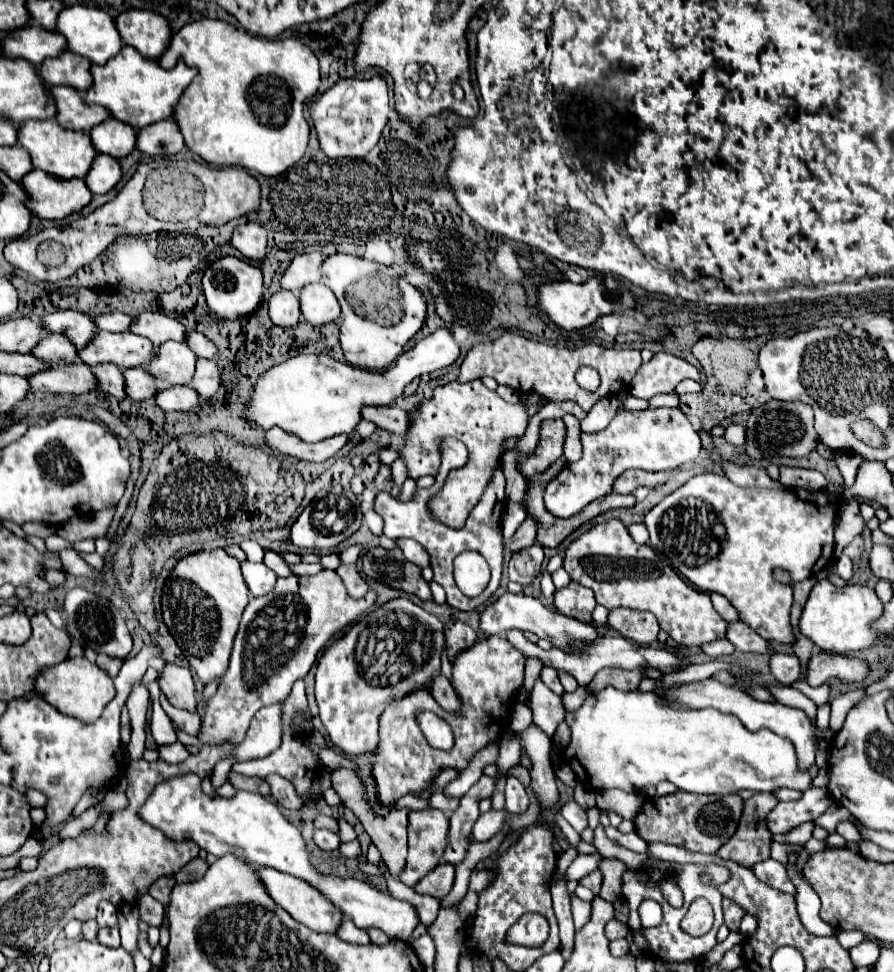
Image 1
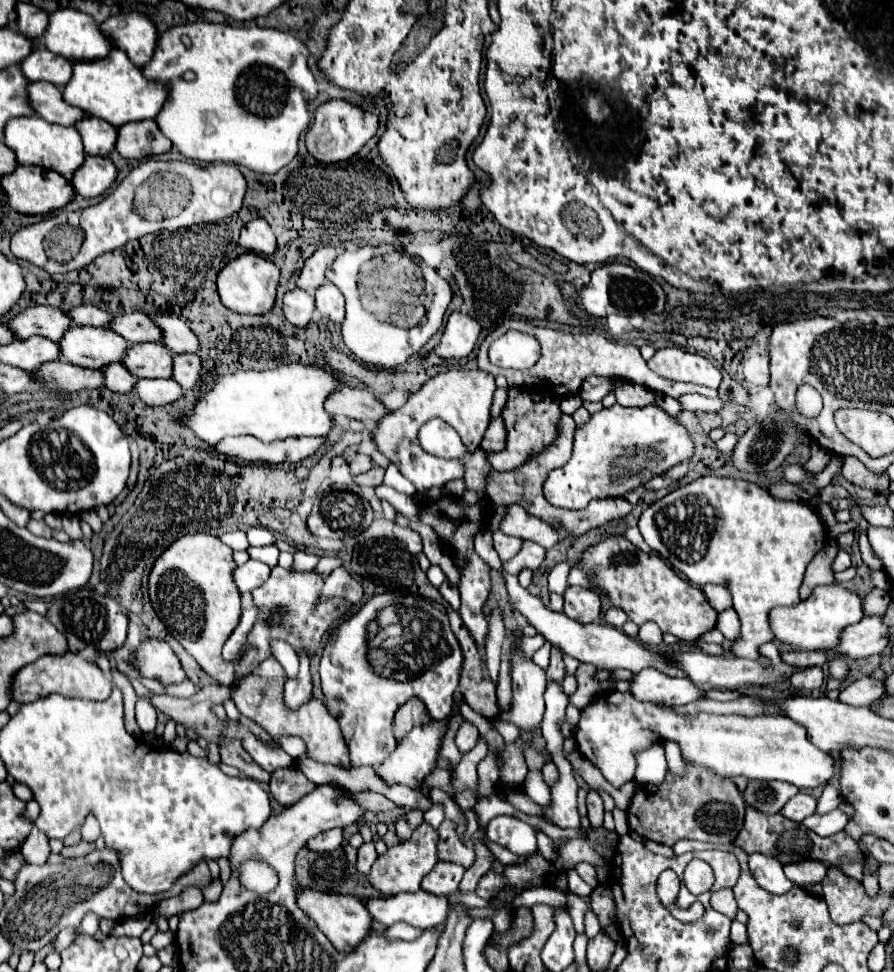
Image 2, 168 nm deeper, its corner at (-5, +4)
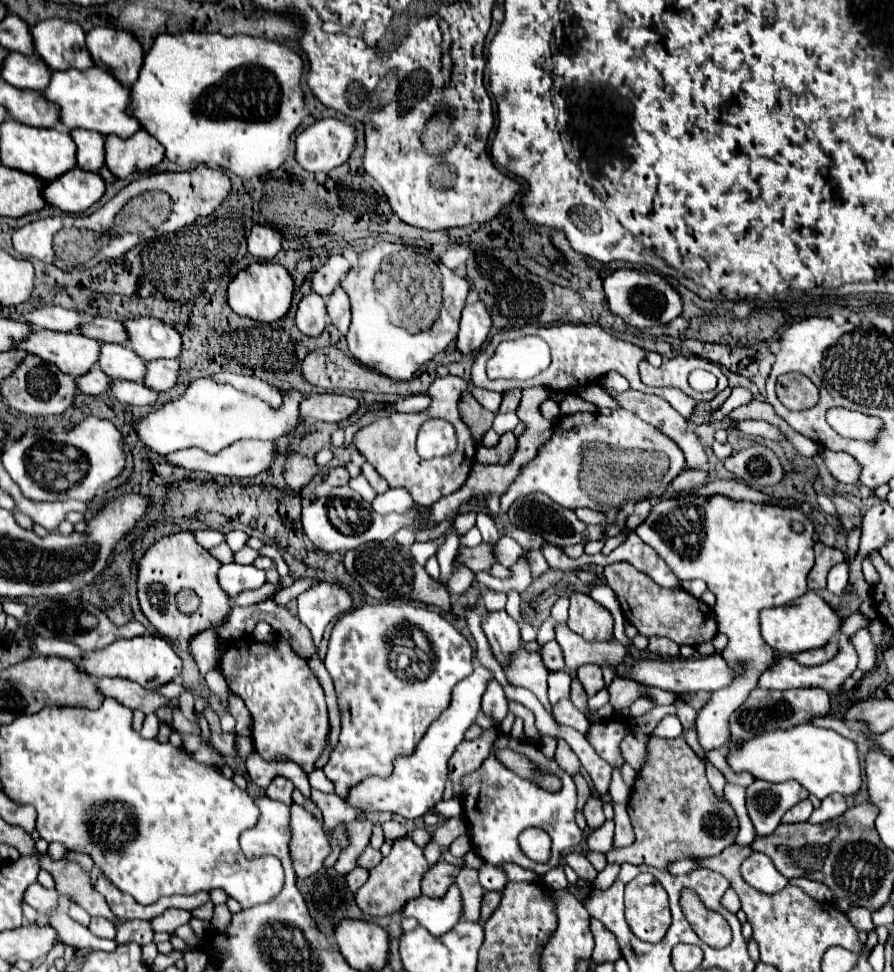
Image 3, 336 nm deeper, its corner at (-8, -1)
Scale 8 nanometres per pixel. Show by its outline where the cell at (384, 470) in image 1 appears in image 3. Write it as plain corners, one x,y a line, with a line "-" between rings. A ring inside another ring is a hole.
334,468
334,470
330,470
326,482
330,486
346,486
350,482
350,474
346,468

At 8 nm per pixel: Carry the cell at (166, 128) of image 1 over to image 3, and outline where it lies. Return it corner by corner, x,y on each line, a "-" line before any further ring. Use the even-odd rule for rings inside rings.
144,128
128,140
120,136
106,138
106,166
118,178
126,178
136,170
150,170
164,160
164,146

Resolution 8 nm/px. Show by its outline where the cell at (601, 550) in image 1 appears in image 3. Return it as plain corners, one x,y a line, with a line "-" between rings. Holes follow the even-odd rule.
614,562
604,568
604,578
608,586
614,590
622,612
628,622
632,622
640,634
644,636
666,636
676,644
702,644
716,636
716,616
710,606
694,598
682,588
662,588
650,576
638,572
628,562
-
682,616
682,620
678,618

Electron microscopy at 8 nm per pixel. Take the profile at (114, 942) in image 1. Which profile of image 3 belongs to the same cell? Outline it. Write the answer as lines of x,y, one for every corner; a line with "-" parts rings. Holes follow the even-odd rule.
92,918
90,930
92,930
96,936
104,936
104,938
114,938
114,936
116,936
114,924
112,924
110,920
106,920
106,918

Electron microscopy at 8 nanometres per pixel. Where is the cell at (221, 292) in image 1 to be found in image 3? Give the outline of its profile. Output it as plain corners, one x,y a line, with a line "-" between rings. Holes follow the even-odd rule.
252,262
248,268
240,270
228,284
228,304
240,316
252,318
256,322
274,322
288,312
292,290
294,282
284,266
272,262

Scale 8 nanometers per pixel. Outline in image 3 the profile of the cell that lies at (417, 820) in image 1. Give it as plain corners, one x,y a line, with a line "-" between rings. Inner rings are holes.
400,838
392,844
392,852
382,858
382,862
370,870
368,882
356,892
356,904
362,908
362,912
370,916
386,916
392,912
400,912
400,908
420,896
420,882
424,874
430,870
430,864
424,856
424,848
416,846
412,838

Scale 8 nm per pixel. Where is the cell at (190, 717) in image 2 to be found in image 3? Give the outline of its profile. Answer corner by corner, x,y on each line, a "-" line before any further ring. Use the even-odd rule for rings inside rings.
100,678
96,684
104,696
112,696
112,698
120,700
122,704
126,704
128,708
142,710
144,714
154,714
158,708
168,704
166,696
162,696
154,690
146,690
132,680

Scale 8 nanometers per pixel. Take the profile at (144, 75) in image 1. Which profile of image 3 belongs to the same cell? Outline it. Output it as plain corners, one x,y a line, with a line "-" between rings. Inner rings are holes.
68,68
64,72
54,72
52,84
48,84
48,88
44,90
44,96
50,102
60,104
62,124
68,130
88,128
88,130
96,130
104,136
116,134
120,138
130,138
134,132
140,130
140,120
134,118
132,114
128,114
128,108
132,106
130,88
120,84
104,68
88,68
88,70
-
100,128
134,128
134,130
100,130

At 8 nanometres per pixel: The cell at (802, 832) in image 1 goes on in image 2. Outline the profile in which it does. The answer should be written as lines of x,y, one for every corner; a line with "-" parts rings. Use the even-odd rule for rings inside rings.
828,784
825,786
820,798
817,802
817,813
825,814
837,808
842,801
840,792

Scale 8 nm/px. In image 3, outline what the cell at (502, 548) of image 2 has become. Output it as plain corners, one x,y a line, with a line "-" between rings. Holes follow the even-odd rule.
482,542
476,548
458,548
458,558
456,562
466,564
470,570
480,572
480,570
490,570
496,564
496,554
494,554
494,544

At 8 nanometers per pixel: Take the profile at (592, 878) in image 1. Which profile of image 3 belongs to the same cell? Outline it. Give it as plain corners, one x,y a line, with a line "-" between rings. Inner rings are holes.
572,852
572,854
568,854
564,860
566,860
566,864
578,874
578,878
584,880
584,882
592,882
592,880
596,878
596,874
598,874
598,872
592,868
592,864
586,860
584,854

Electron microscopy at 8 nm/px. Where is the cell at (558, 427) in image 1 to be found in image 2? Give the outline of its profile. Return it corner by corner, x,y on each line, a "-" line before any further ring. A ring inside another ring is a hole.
509,387
509,397
503,409
503,423
507,429
507,443
503,451
487,451
487,459
491,463
493,469
497,471
511,471
515,467
519,467
521,463
525,463
533,453
541,451
543,447
547,447
549,443
553,443
553,439
557,437
557,421
561,417
561,409
559,409
559,399
555,395
545,395
543,401
535,403
525,387

